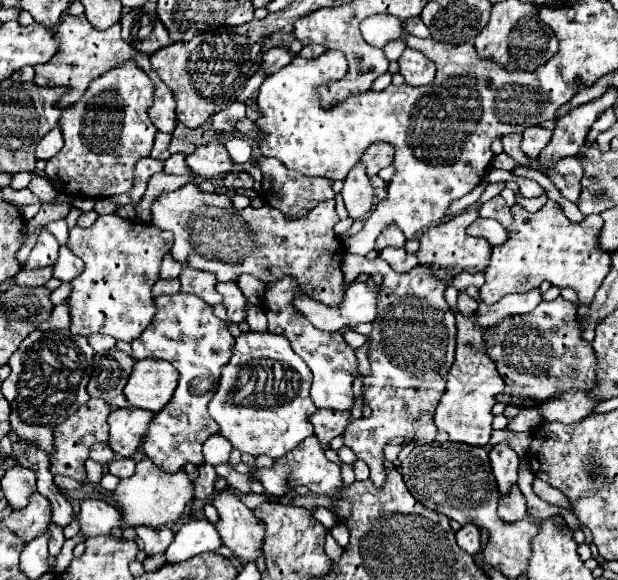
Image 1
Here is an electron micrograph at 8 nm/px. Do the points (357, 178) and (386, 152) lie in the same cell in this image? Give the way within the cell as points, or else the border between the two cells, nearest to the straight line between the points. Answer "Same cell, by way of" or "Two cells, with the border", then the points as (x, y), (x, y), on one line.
Two cells, with the border (360, 160), (362, 160), (362, 162), (365, 164), (367, 175), (370, 178)

